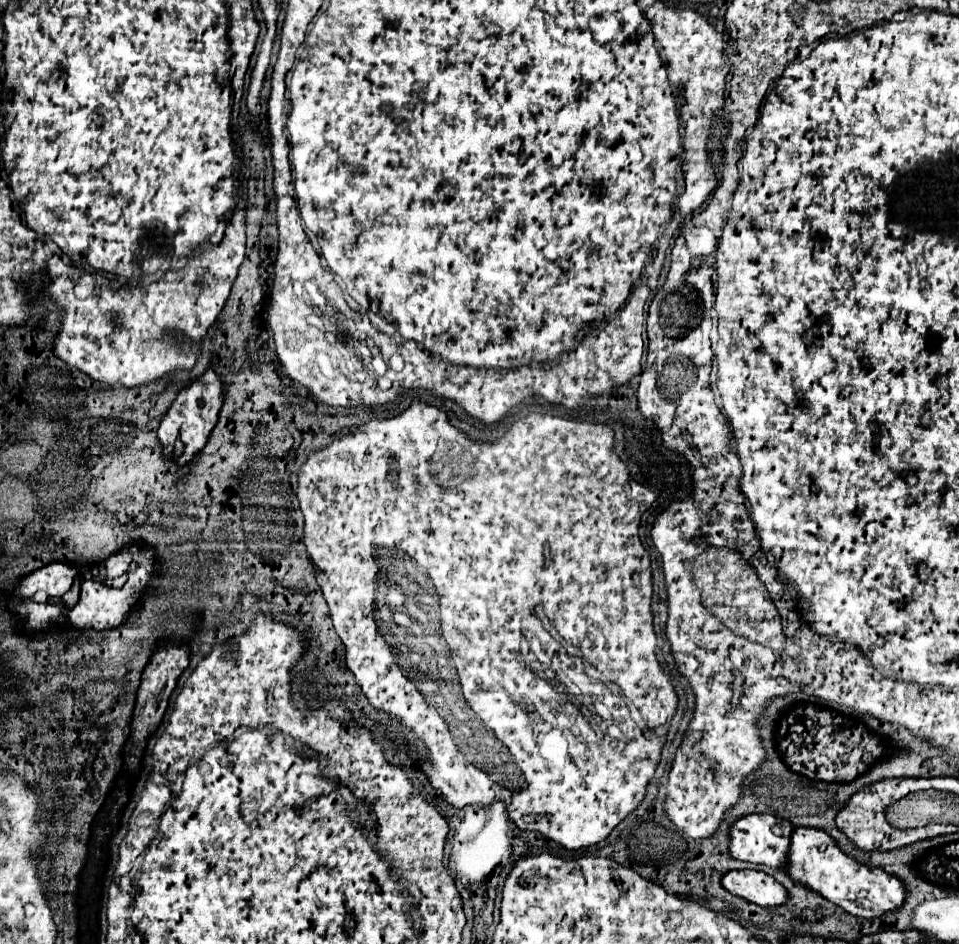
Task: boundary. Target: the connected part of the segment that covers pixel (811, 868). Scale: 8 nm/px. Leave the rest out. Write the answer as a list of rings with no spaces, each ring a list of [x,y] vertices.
[[[795,828],[791,836],[787,874],[795,882],[807,884],[815,892],[821,892],[827,900],[857,918],[869,920],[879,918],[887,912],[897,912],[907,898],[907,888],[897,876],[881,868],[859,864],[851,856],[843,854],[837,842],[825,830],[819,828]]]

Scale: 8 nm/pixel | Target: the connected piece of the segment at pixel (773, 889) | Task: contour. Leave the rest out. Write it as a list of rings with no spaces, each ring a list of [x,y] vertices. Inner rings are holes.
[[[731,870],[721,882],[731,894],[757,906],[781,906],[787,902],[787,890],[773,876],[759,870]]]

